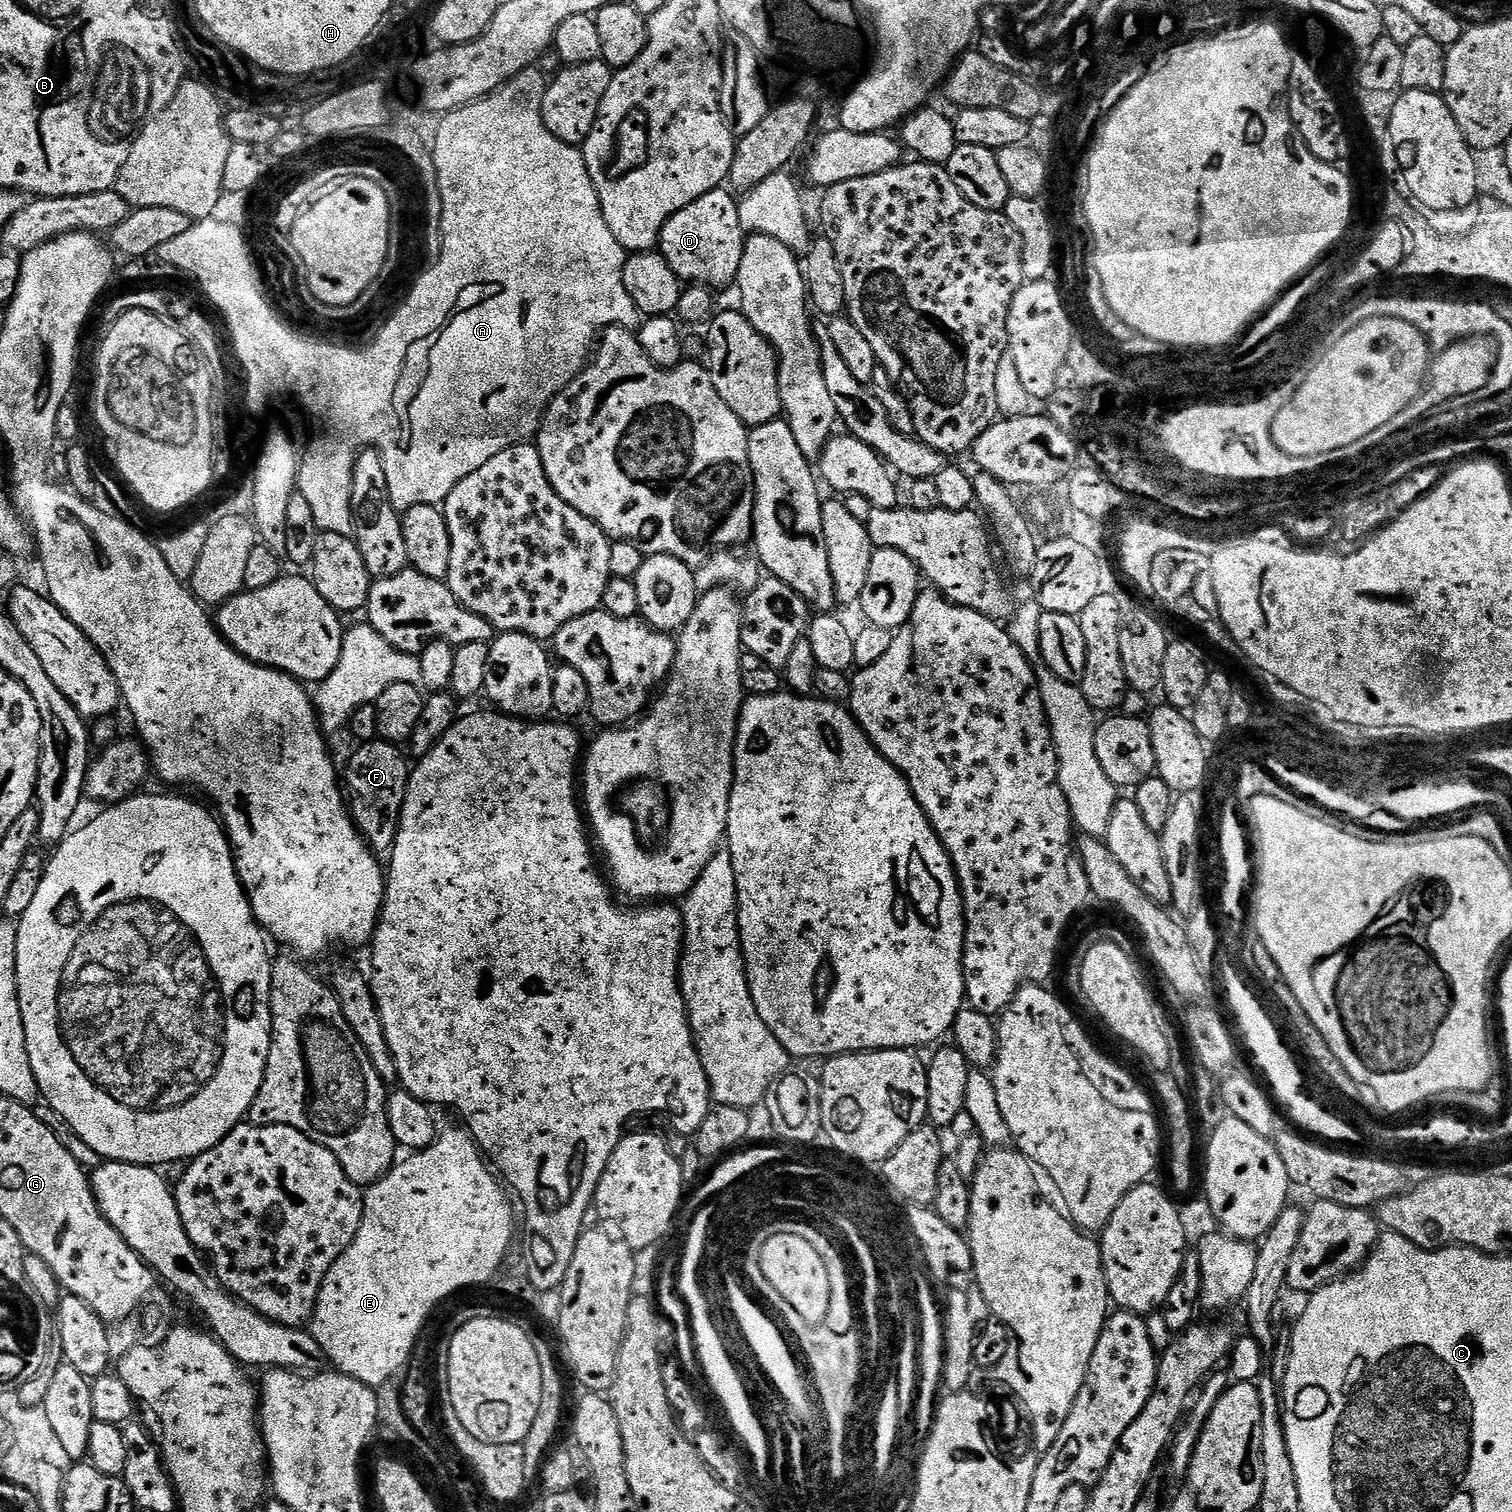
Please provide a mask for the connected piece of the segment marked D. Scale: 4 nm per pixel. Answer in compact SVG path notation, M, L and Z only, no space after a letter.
M724 186L710 190L710 194L702 194L702 198L690 202L690 206L678 210L662 226L658 251L682 282L702 284L713 290L737 283L746 233L739 218L737 197L731 194Z

